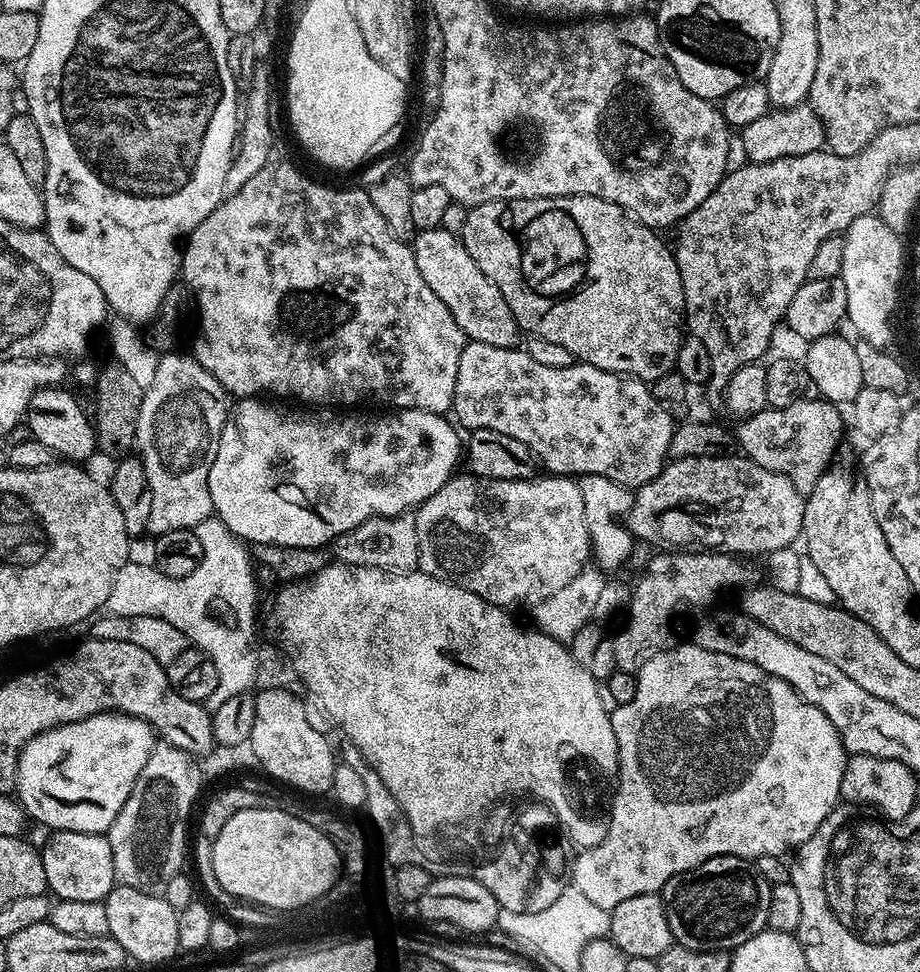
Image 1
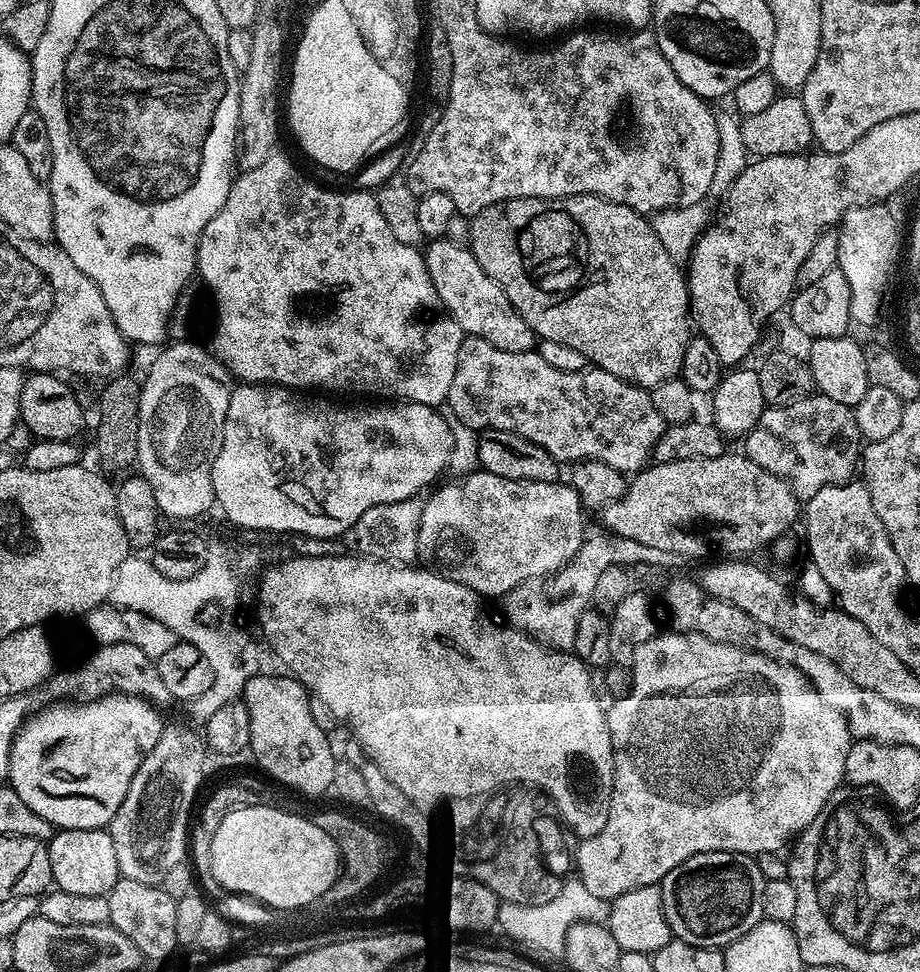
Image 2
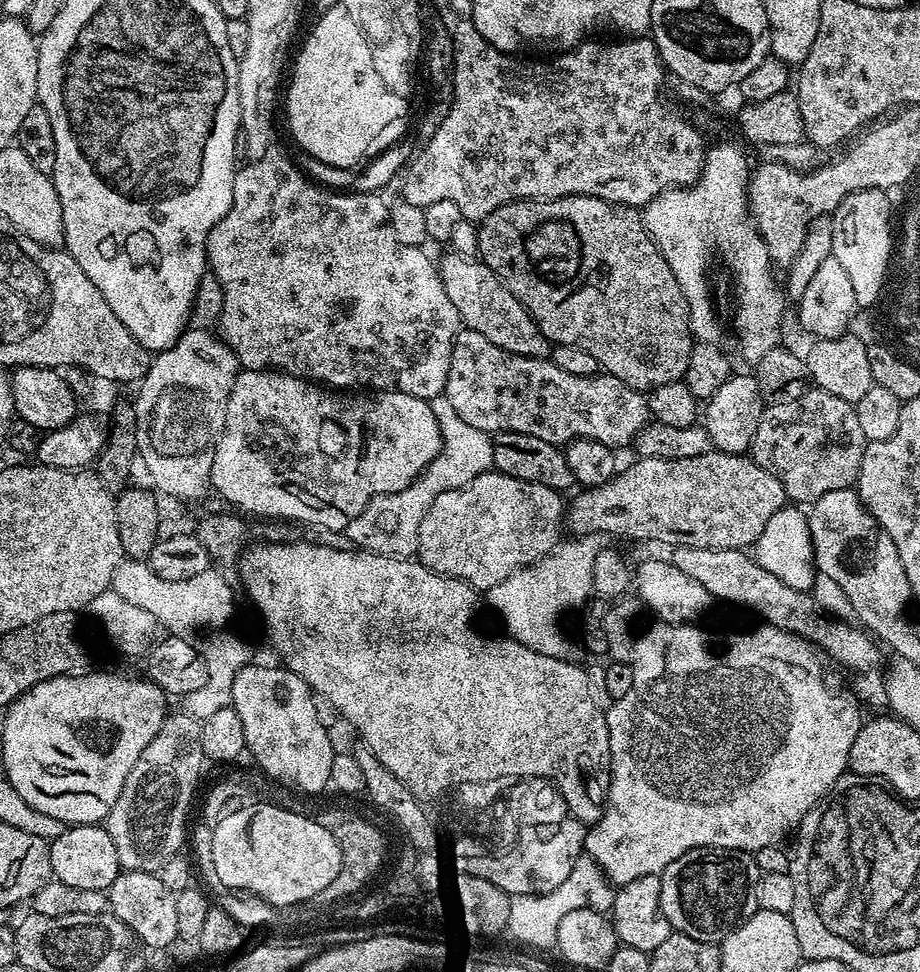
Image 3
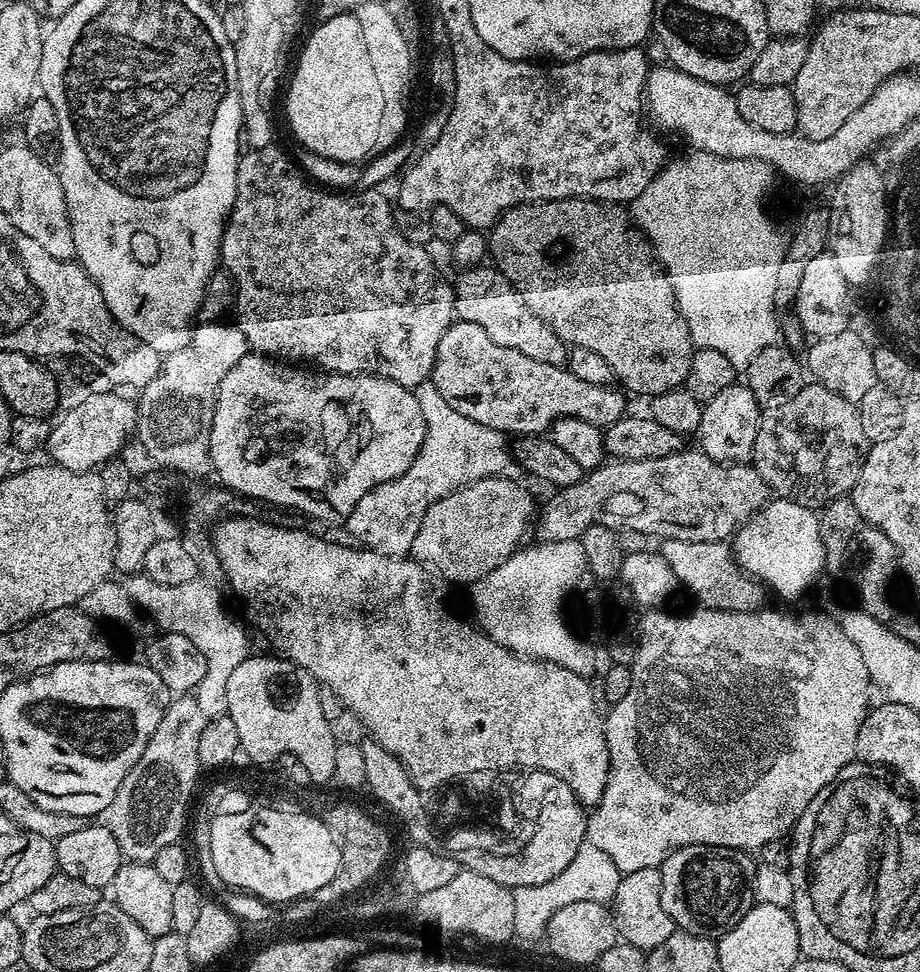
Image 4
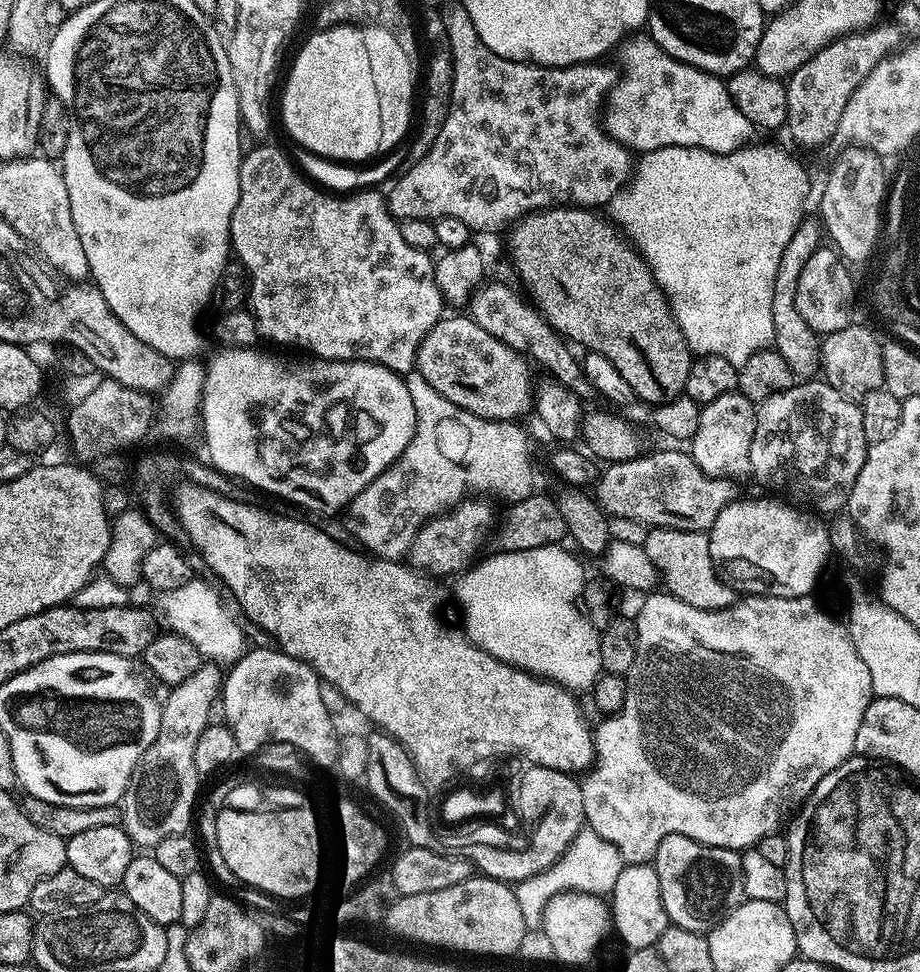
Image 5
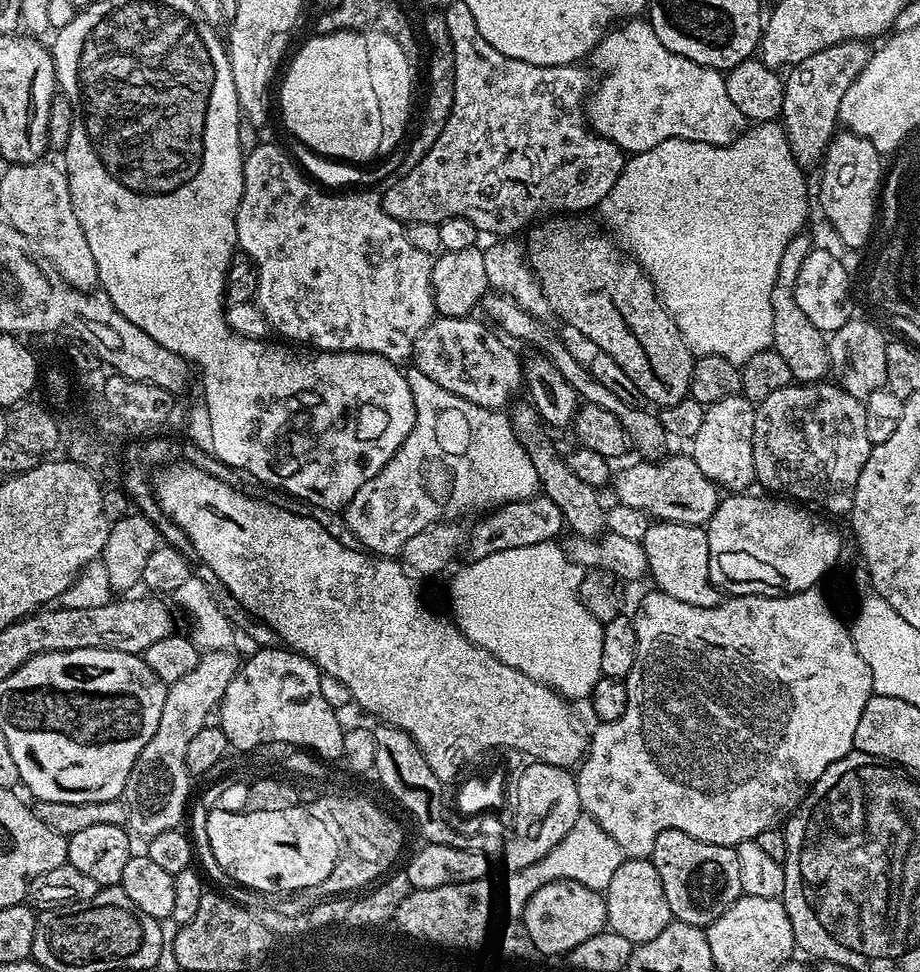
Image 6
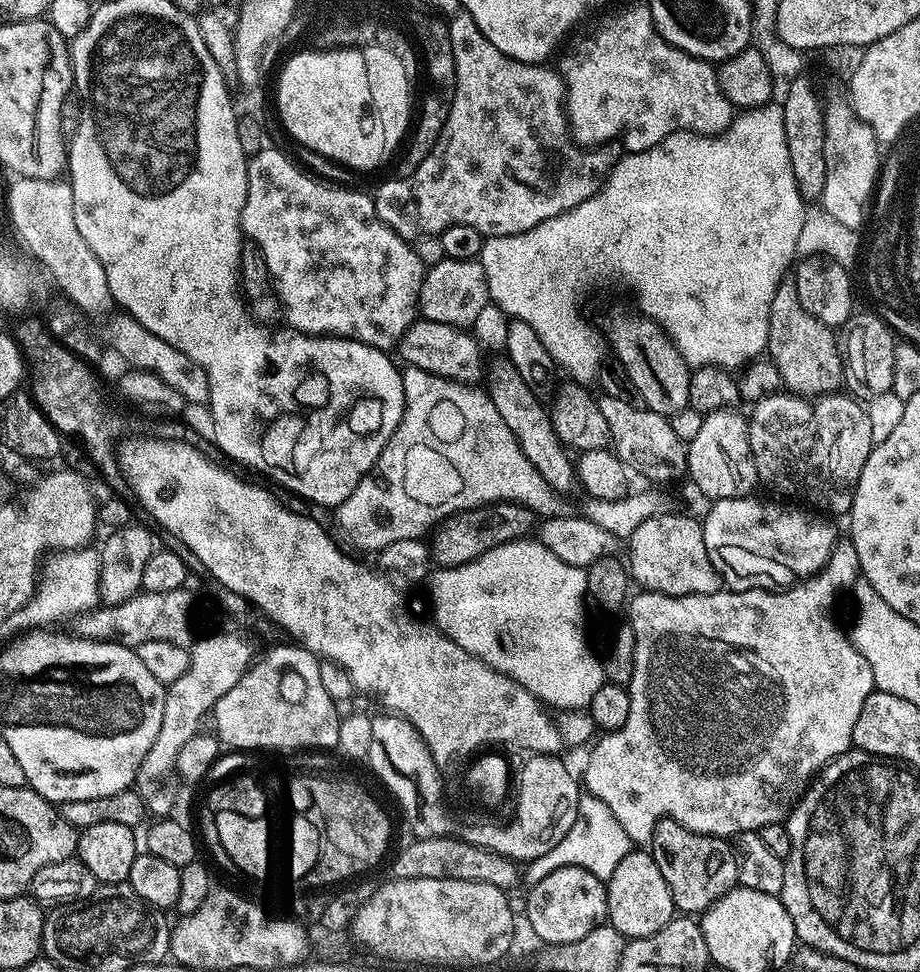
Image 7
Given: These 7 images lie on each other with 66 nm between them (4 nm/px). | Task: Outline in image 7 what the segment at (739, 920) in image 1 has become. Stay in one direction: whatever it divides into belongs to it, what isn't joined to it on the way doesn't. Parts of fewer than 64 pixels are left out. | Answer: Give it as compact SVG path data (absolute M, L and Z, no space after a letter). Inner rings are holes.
M660 820L652 831L650 851L681 913L702 914L710 905L718 902L718 898L737 887L738 857L733 845L723 836L698 834L673 820Z

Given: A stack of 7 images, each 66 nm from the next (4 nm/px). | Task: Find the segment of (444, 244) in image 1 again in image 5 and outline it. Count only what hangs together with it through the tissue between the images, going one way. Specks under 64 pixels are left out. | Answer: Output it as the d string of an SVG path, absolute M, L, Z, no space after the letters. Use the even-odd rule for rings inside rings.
M481 283L472 294L470 299L472 321L482 326L486 334L494 334L498 342L510 346L515 352L526 353L527 359L533 365L541 364L553 376L552 380L557 385L568 389L579 398L591 397L593 395L592 387L590 382L586 382L586 374L580 368L578 356L572 353L573 345L552 329L537 308L523 295L520 297L510 285L488 283Z

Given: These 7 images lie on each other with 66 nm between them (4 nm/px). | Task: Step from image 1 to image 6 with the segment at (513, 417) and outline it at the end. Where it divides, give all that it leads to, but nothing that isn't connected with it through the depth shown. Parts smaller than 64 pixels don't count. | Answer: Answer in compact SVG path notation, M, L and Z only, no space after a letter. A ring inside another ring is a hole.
M437 315L426 330L418 334L410 360L419 372L430 378L430 382L438 382L442 390L448 390L466 402L474 402L480 408L504 410L513 403L512 395L521 391L524 369L521 357L516 357L515 350L507 348L503 342L487 323L479 324L476 318Z

